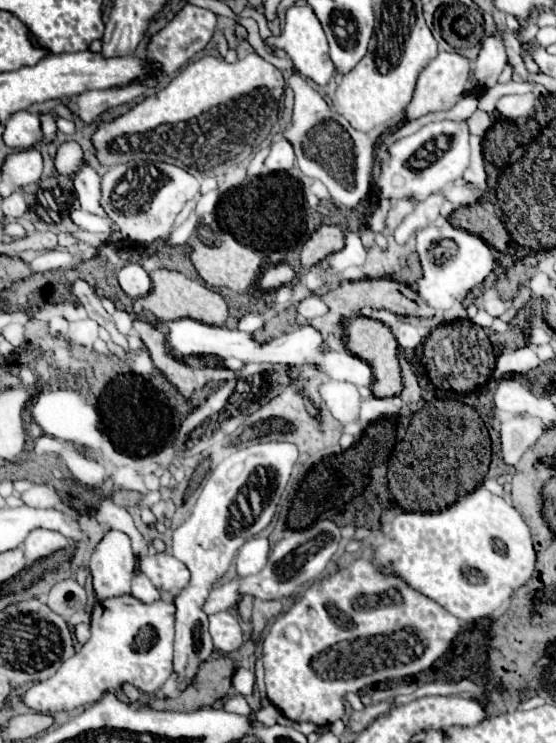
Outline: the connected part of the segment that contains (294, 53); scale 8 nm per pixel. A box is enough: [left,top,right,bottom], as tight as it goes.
[281,3,335,85]

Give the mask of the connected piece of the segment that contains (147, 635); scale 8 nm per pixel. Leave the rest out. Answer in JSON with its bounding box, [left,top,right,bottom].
[23,595,173,715]

